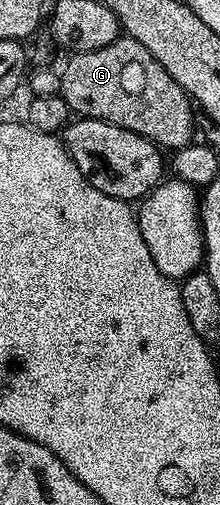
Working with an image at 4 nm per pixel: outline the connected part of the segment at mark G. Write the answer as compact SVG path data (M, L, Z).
M127 36L115 38L106 48L98 48L94 52L73 53L72 58L62 66L60 76L60 97L66 100L69 111L82 118L93 118L114 124L118 128L126 128L130 132L138 132L143 138L155 142L157 146L168 152L181 150L183 146L193 145L196 134L196 118L192 115L194 103L188 93L138 44L138 40Z

